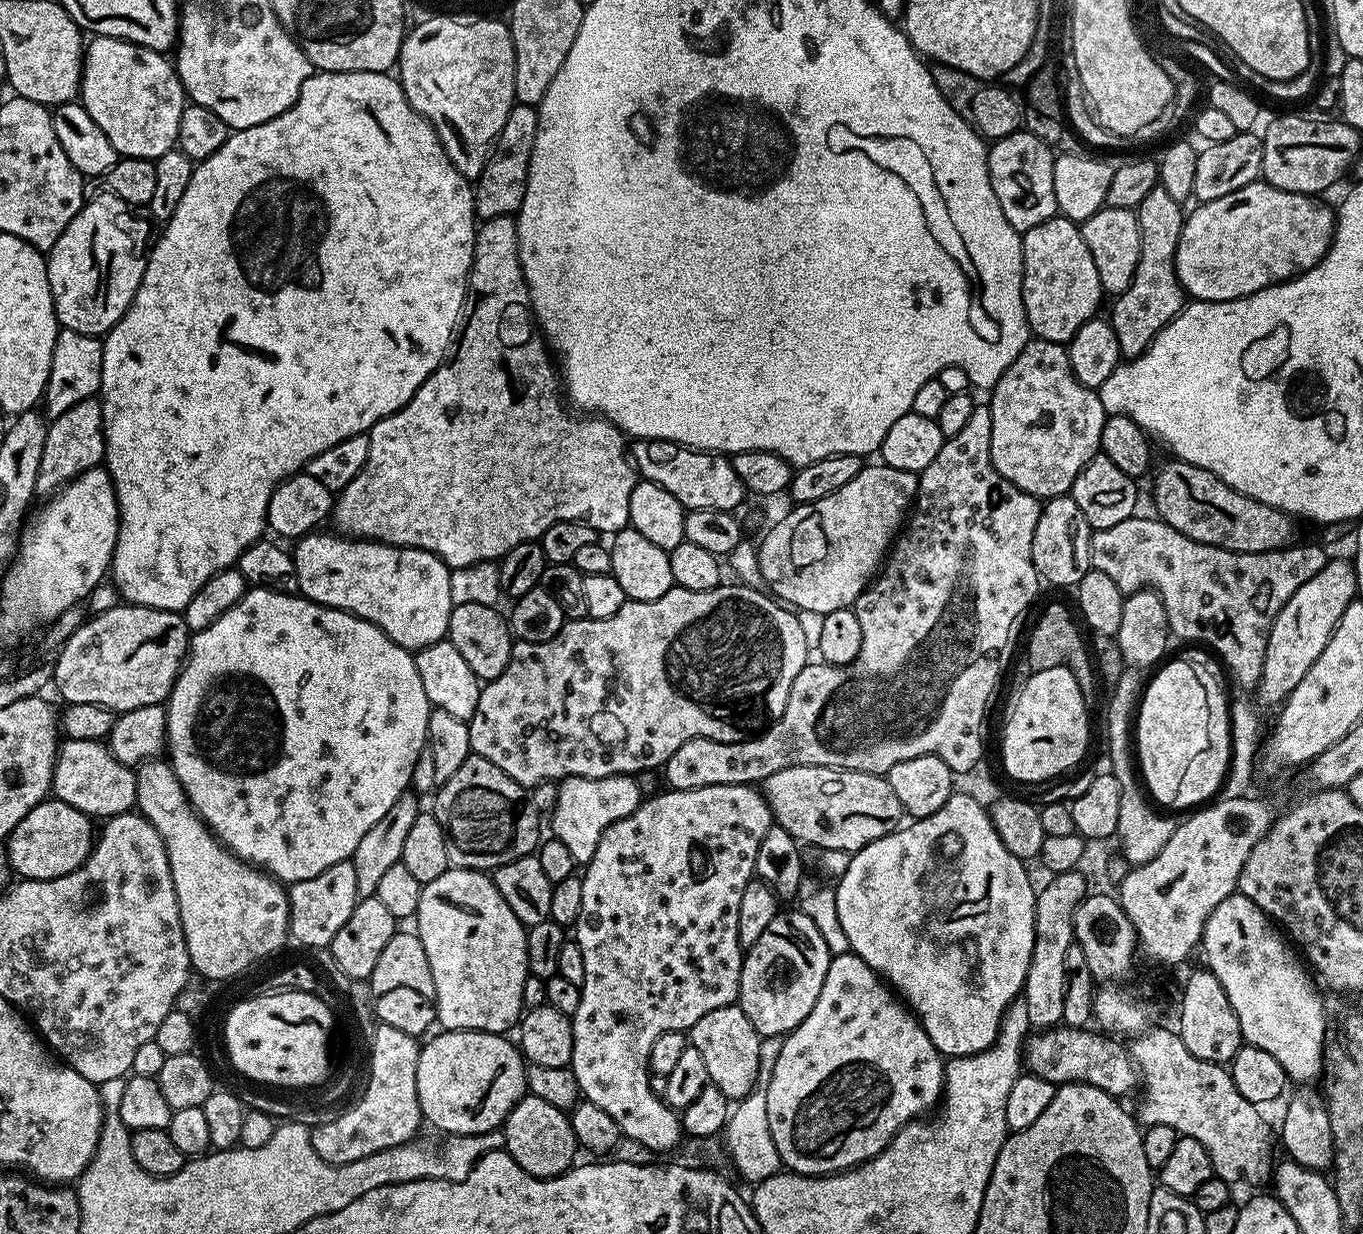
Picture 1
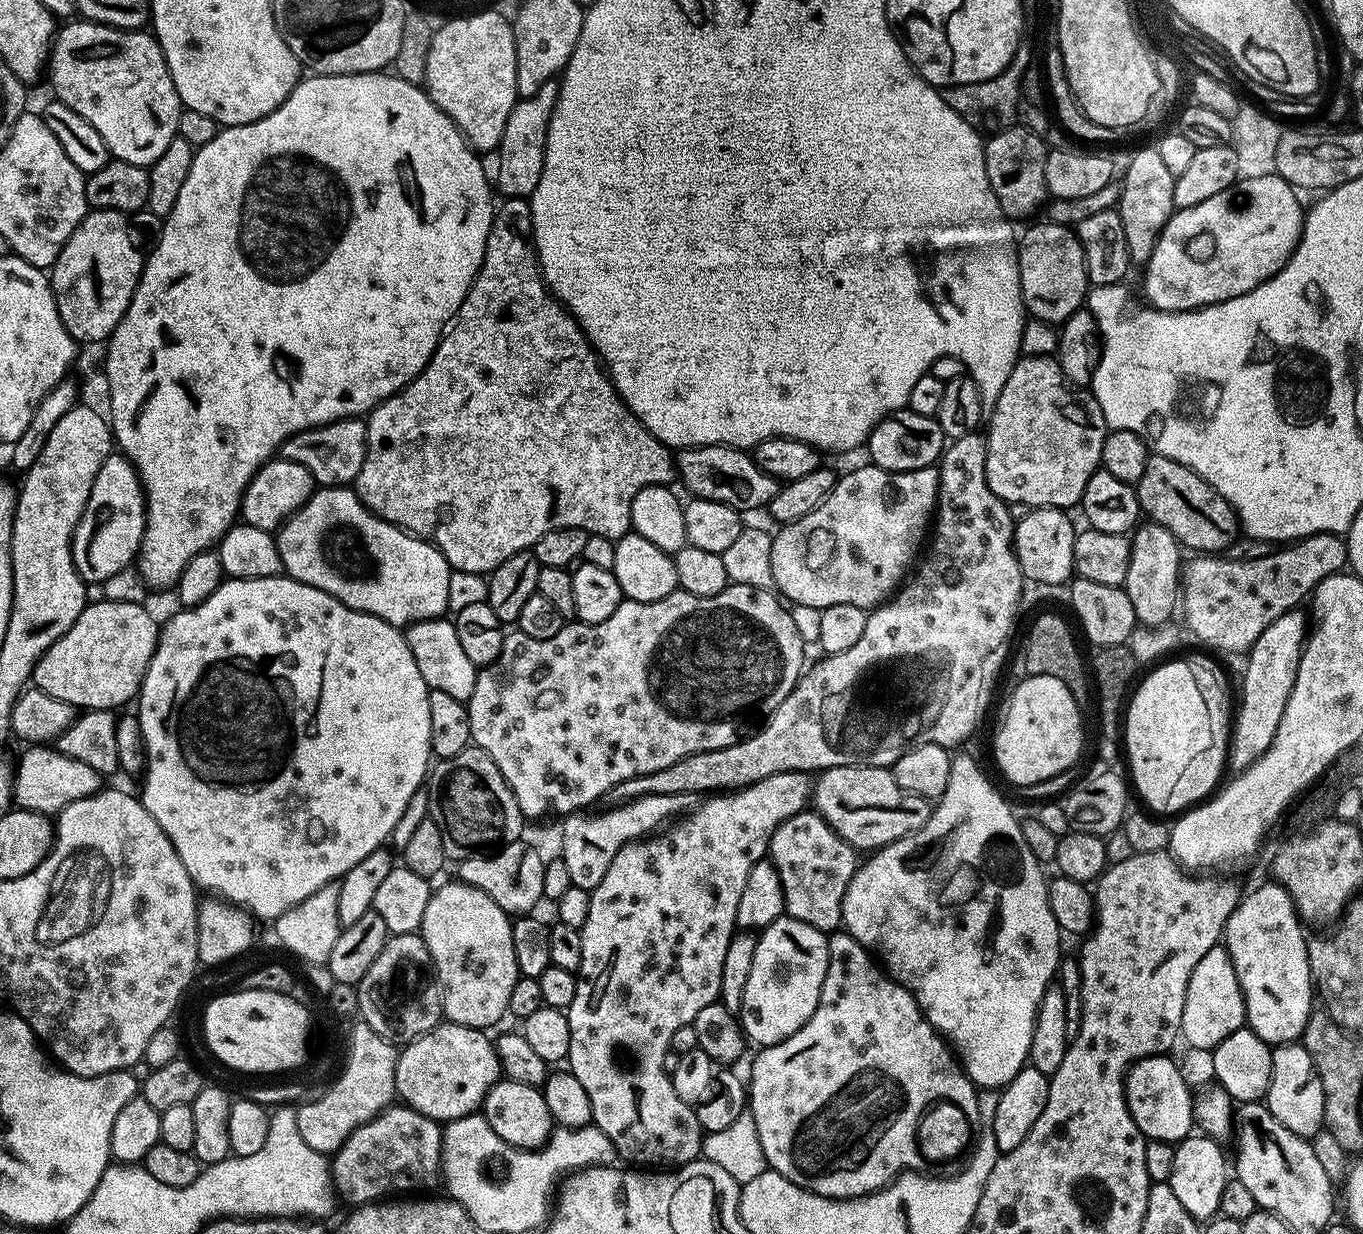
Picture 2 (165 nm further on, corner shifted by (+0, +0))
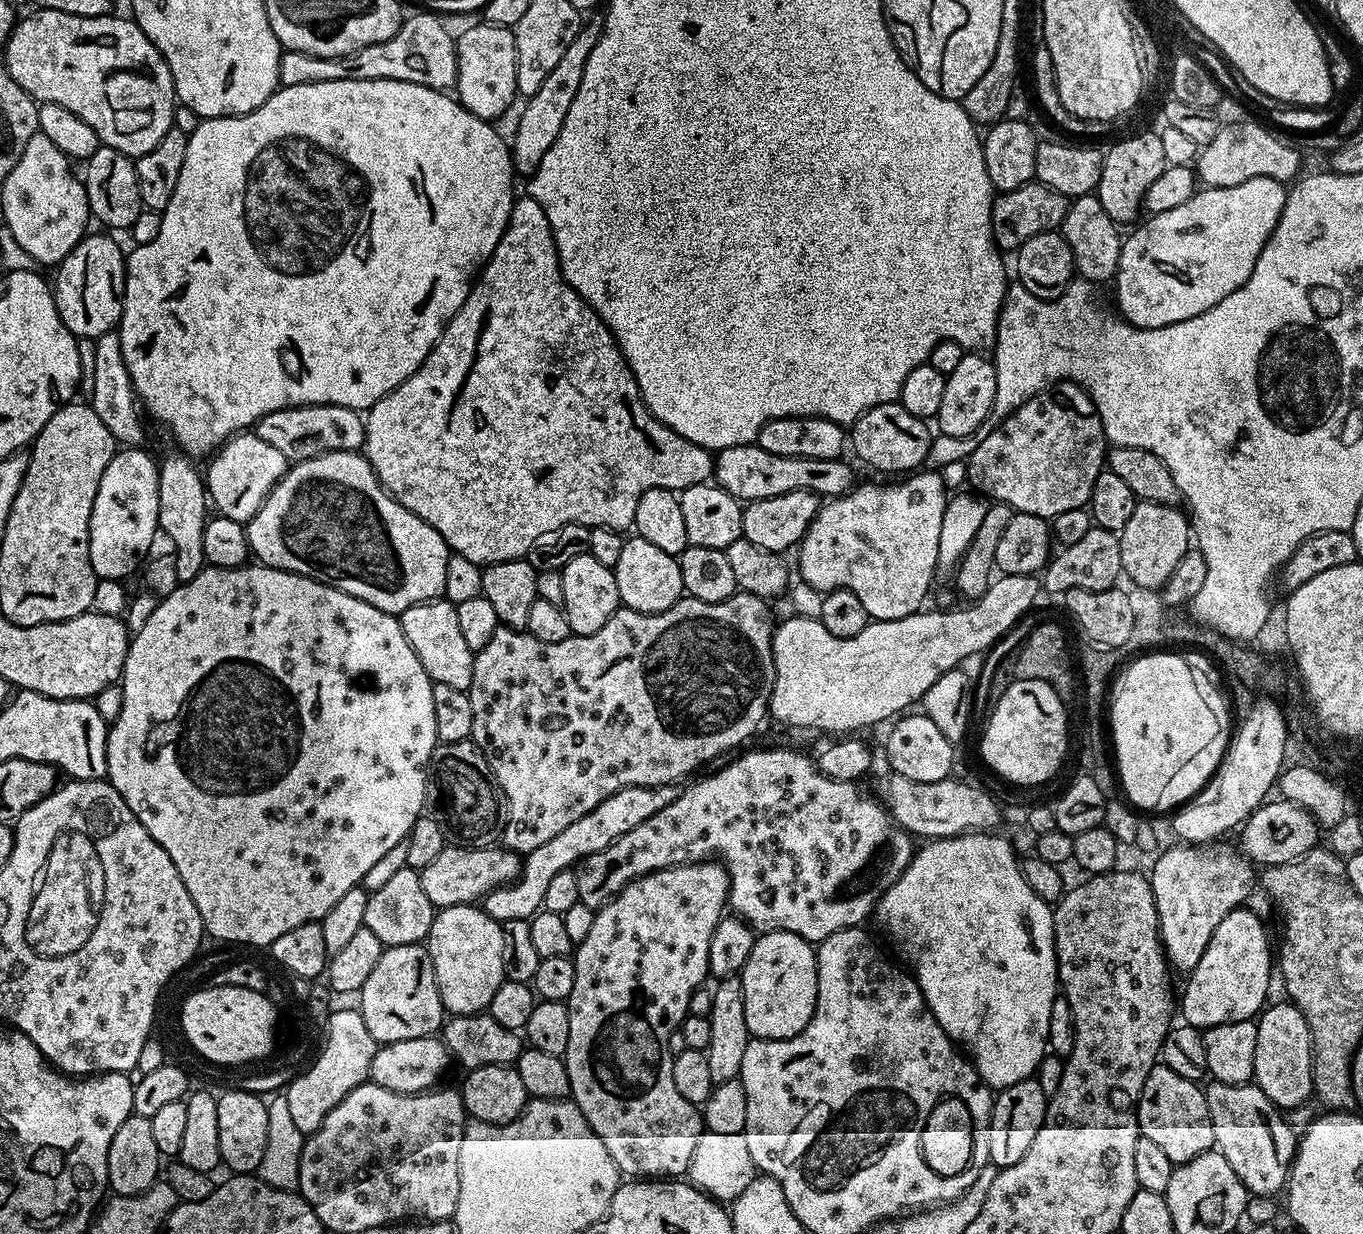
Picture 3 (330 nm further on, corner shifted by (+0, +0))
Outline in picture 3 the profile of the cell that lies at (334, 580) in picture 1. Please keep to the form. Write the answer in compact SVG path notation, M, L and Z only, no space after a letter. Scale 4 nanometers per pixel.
M359 451L327 452L314 458L295 461L295 463L289 467L288 473L270 490L266 502L260 507L258 514L254 514L254 518L248 521L246 527L248 530L248 546L251 555L255 557L255 559L257 556L257 558L260 559L257 561L259 561L263 567L281 568L284 572L293 572L294 574L305 576L311 580L329 584L330 587L342 590L362 602L370 602L370 606L374 606L383 612L399 614L415 604L421 604L427 600L438 600L443 597L444 587L446 586L446 562L450 555L448 543L444 541L442 534L438 534L438 530L434 530L434 526L422 522L422 518L418 518L418 514L406 510L406 506L399 504L397 500L380 485L380 480L376 476L375 470L370 466L368 457Z

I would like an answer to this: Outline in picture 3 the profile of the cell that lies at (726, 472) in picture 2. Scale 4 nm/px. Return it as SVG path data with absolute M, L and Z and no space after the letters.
M753 442L739 444L733 448L721 448L714 456L714 483L725 488L731 496L741 502L762 498L774 498L790 490L806 490L824 498L844 495L853 487L852 468L843 459L786 458L782 454L770 454Z

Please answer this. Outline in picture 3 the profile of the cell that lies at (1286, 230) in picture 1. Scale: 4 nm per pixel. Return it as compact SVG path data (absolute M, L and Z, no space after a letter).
M1250 178L1250 182L1242 182L1238 186L1229 188L1205 187L1203 190L1197 191L1196 195L1186 202L1182 202L1182 206L1178 206L1175 210L1166 210L1166 214L1157 216L1149 215L1148 221L1141 228L1133 227L1131 229L1133 232L1129 236L1127 233L1120 245L1120 257L1114 277L1114 285L1116 284L1115 311L1136 328L1161 328L1178 322L1186 322L1186 318L1194 318L1198 314L1206 314L1206 310L1210 310L1210 306L1218 306L1218 302L1222 302L1222 298L1234 294L1234 290L1238 290L1250 278L1250 274L1258 262L1258 254L1262 254L1266 242L1272 237L1272 232L1278 226L1287 197L1285 185L1281 181L1274 178Z

